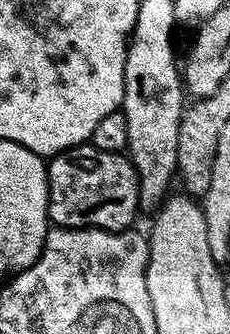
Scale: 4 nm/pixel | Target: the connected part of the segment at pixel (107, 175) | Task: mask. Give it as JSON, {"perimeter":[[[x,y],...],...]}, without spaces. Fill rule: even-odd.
{"perimeter":[[[74,146],[64,154],[57,154],[46,163],[47,216],[59,228],[90,228],[122,232],[132,225],[139,210],[139,178],[130,157],[113,152],[101,152],[96,146]]]}

